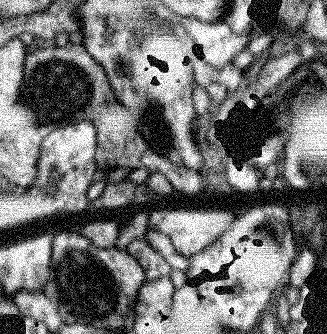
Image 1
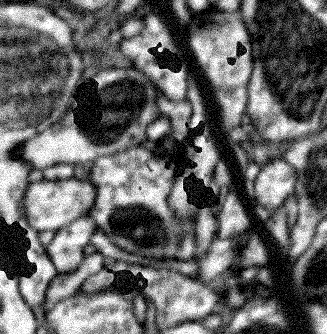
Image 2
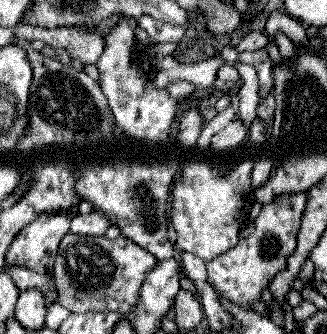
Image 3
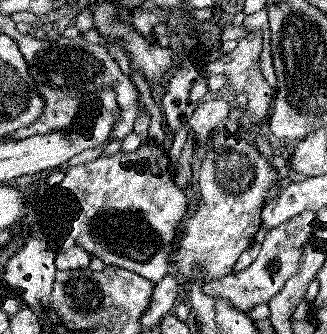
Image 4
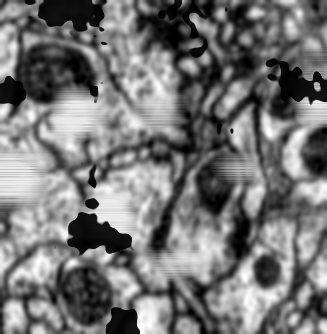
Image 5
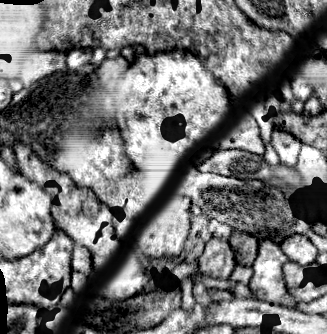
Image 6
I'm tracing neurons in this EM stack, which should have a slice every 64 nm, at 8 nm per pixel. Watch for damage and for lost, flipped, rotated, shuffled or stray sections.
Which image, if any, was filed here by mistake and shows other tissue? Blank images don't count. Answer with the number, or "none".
6

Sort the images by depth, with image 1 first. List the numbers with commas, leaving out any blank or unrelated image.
1, 5, 3, 4, 2

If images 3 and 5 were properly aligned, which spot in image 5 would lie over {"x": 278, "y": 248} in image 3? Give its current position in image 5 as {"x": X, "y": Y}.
{"x": 276, "y": 273}

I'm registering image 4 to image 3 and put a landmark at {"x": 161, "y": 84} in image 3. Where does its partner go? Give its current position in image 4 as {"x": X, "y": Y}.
{"x": 167, "y": 43}

